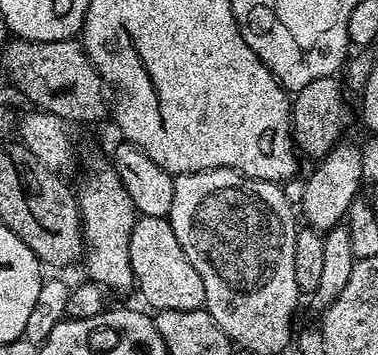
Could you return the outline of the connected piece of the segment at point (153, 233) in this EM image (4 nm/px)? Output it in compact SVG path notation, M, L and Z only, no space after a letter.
M146 215L138 217L131 229L129 256L136 290L141 290L142 297L153 306L154 312L167 309L200 311L204 308L203 277L199 277L195 265L191 265L191 261L187 261L187 253L183 253L183 245L179 245L179 237L175 237L175 229L171 229L168 218L147 217Z

